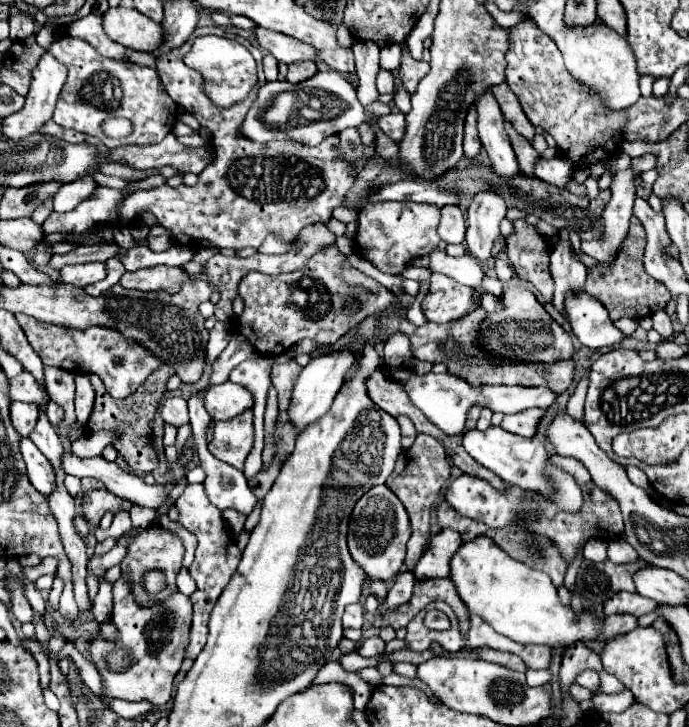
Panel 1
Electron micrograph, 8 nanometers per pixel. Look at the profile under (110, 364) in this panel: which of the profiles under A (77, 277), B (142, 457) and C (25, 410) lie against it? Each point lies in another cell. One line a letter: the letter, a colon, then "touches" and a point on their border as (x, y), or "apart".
A: apart
B: touches (129, 394)
C: apart

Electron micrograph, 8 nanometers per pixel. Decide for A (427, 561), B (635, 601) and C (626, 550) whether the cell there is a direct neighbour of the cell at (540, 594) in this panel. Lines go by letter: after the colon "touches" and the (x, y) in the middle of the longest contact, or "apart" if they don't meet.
A: touches (452, 559)
B: touches (622, 613)
C: apart

